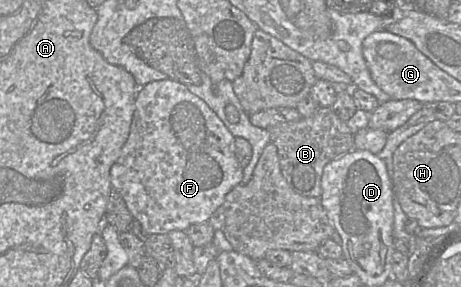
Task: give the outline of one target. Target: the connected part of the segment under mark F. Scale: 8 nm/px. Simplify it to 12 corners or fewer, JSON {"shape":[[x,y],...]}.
{"shape":[[185,84],[139,87],[110,169],[145,235],[207,222],[243,179]]}

